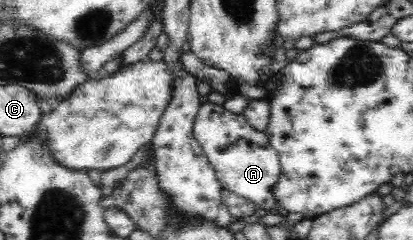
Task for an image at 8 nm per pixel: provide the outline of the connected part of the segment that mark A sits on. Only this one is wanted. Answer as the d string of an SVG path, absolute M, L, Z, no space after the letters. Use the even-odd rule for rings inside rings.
M203 104L196 115L193 134L224 190L251 200L257 208L271 210L277 206L274 187L281 174L280 162L264 131L255 130L243 116L232 114L223 106Z

